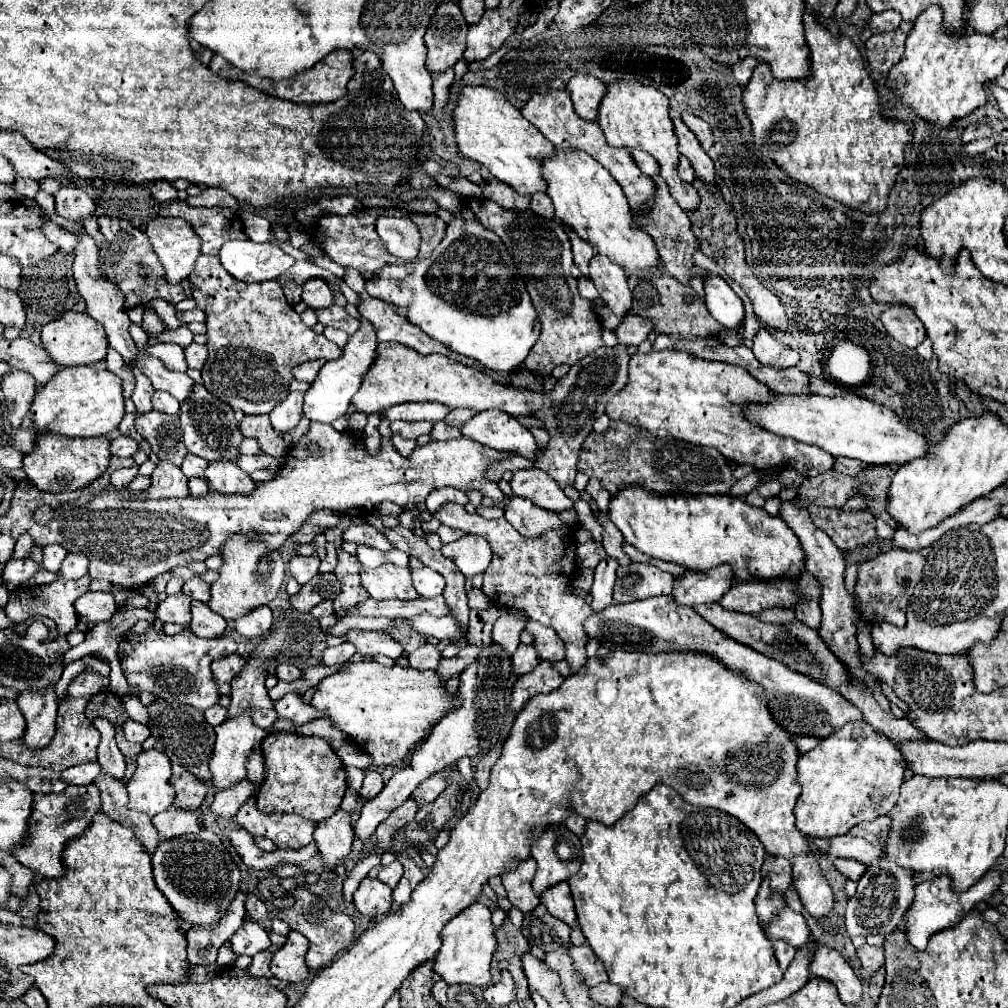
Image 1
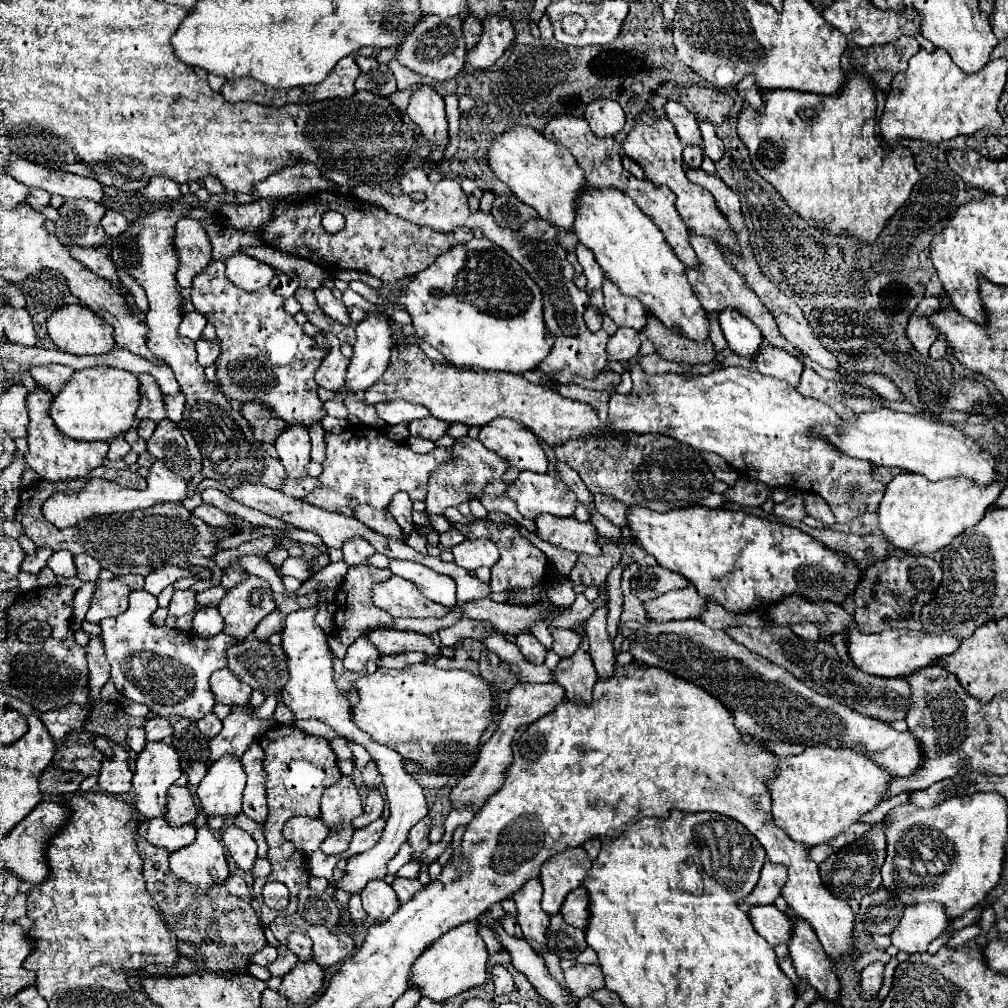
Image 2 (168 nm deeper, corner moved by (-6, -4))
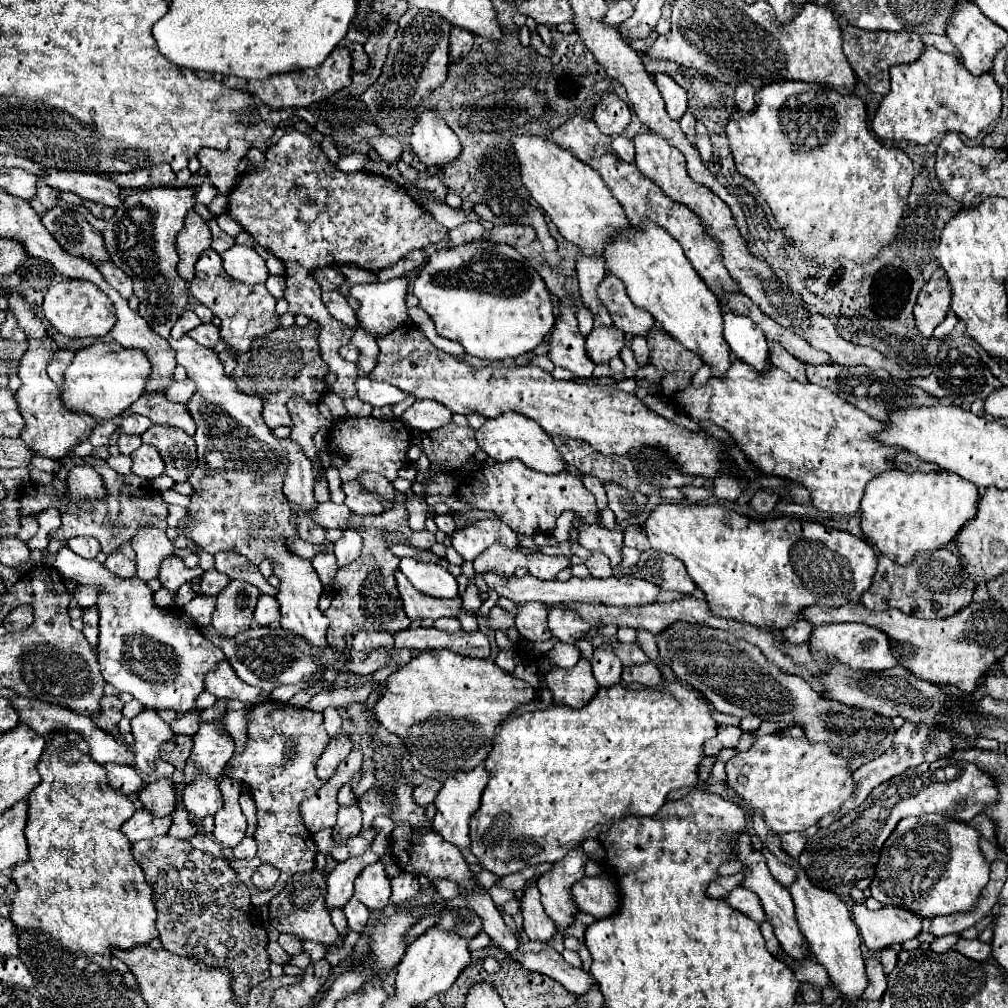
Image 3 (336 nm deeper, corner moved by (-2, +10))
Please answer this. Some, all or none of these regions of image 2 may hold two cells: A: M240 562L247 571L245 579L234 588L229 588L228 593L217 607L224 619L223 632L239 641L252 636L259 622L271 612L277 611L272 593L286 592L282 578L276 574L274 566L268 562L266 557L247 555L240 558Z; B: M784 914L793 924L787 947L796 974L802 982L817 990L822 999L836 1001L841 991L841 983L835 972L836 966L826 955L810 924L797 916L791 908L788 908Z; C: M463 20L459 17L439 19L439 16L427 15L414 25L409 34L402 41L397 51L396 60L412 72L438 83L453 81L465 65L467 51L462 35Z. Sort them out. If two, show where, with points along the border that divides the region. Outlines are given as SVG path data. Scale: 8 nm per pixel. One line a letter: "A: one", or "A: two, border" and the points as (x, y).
A: two, border (247, 573), (252, 572), (263, 578), (269, 584), (272, 592)
B: one
C: one

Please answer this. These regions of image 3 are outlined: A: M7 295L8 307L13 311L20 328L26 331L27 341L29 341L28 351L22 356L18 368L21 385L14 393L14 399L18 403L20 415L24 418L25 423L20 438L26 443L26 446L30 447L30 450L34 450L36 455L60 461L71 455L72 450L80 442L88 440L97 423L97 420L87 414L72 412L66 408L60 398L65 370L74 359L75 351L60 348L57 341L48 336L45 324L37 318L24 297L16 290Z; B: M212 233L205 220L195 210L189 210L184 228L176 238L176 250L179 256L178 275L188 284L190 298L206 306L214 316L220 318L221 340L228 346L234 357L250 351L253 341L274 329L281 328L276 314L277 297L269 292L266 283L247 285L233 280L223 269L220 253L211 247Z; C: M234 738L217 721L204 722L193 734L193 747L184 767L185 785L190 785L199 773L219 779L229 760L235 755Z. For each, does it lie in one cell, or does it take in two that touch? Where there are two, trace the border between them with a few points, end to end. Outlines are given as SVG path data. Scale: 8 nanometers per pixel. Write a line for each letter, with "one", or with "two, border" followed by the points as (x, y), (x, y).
A: two, border (59, 347), (51, 356), (46, 366), (46, 373), (53, 381), (60, 385)
B: two, border (211, 247), (208, 247), (195, 261), (194, 274), (188, 284)
C: one

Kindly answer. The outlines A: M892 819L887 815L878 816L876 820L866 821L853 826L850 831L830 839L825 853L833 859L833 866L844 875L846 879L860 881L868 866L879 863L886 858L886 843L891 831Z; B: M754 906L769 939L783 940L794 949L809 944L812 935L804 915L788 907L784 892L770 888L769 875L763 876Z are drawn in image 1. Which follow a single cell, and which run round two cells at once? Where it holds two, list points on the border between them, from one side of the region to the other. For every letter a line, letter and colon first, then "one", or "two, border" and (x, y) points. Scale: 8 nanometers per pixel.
A: two, border (833, 859), (855, 859), (867, 866)
B: two, border (787, 907), (783, 908), (765, 929)

